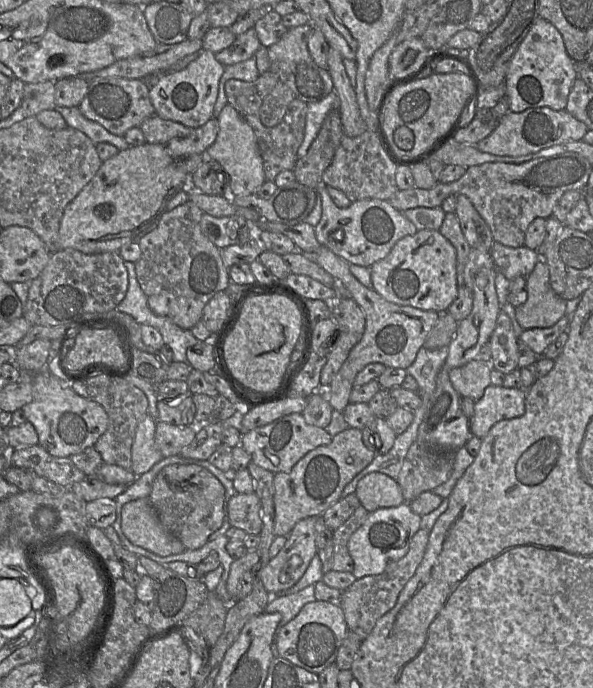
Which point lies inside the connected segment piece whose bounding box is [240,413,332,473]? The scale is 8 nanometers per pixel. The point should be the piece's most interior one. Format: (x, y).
(278, 446)

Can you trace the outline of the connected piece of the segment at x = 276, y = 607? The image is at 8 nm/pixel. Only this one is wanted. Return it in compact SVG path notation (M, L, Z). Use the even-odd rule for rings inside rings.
M313 585L307 586L295 593L271 597L271 600L267 605L265 612L280 613L282 615L281 622L274 635L274 640L271 646L274 657L280 657L277 649L277 636L281 627L294 619L304 605L314 602L315 600L316 599Z

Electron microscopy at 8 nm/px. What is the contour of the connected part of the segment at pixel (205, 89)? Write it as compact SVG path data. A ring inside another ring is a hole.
M202 50L198 58L183 70L157 76L149 88L149 98L155 115L191 128L204 125L213 117L219 82L224 70L225 66L216 60L214 53Z

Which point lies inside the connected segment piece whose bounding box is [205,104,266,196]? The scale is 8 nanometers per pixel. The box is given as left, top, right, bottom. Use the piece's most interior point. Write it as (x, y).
(235, 148)

